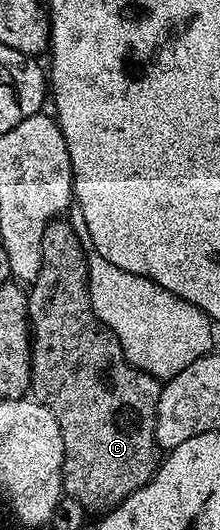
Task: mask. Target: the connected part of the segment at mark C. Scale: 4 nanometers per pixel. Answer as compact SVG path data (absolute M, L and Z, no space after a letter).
M57 218L50 221L46 226L46 230L42 232L42 262L38 270L38 278L32 281L27 289L28 327L32 333L32 387L30 392L34 399L42 406L46 406L46 410L50 410L50 414L54 414L54 418L58 418L58 426L62 430L62 442L64 443L64 465L62 466L62 474L64 475L63 495L78 501L84 507L85 513L103 514L111 512L123 500L130 498L130 494L134 494L134 490L146 486L146 482L156 473L158 467L158 456L156 460L156 452L158 453L156 415L158 414L158 398L160 397L162 384L156 377L135 368L124 357L124 351L114 334L114 330L110 330L110 326L106 326L100 321L98 314L94 314L92 303L90 302L90 290L88 289L86 244L82 239L81 233L77 232L72 229L72 224L68 221L68 218Z

